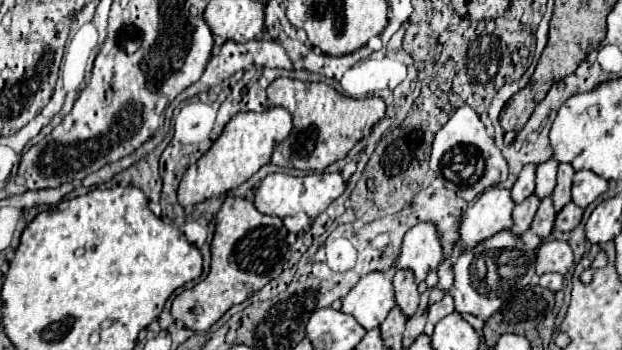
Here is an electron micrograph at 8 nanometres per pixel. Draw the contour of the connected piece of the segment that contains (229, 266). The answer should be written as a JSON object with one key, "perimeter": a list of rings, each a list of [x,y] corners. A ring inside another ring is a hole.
{"perimeter":[[[228,195],[216,215],[216,231],[212,239],[212,263],[206,279],[190,289],[184,289],[172,301],[172,317],[182,321],[186,329],[206,331],[214,325],[230,307],[246,301],[258,293],[266,283],[282,273],[286,261],[286,227],[282,219],[260,213],[252,201]]]}

